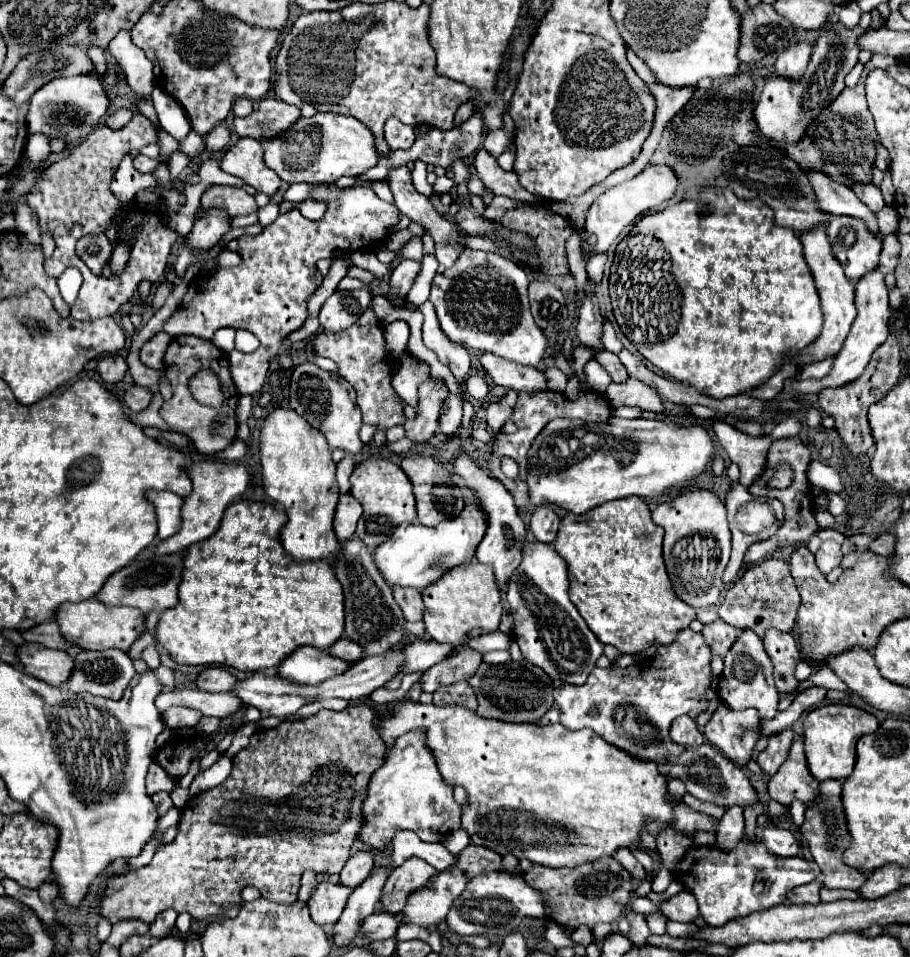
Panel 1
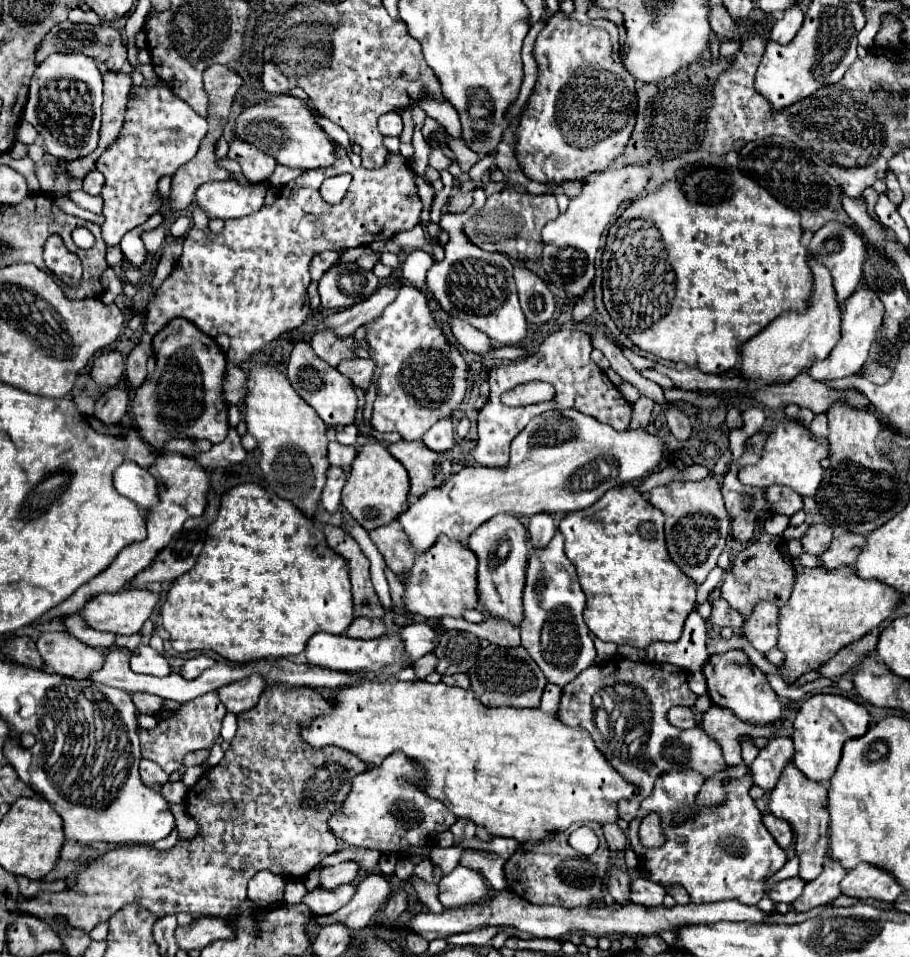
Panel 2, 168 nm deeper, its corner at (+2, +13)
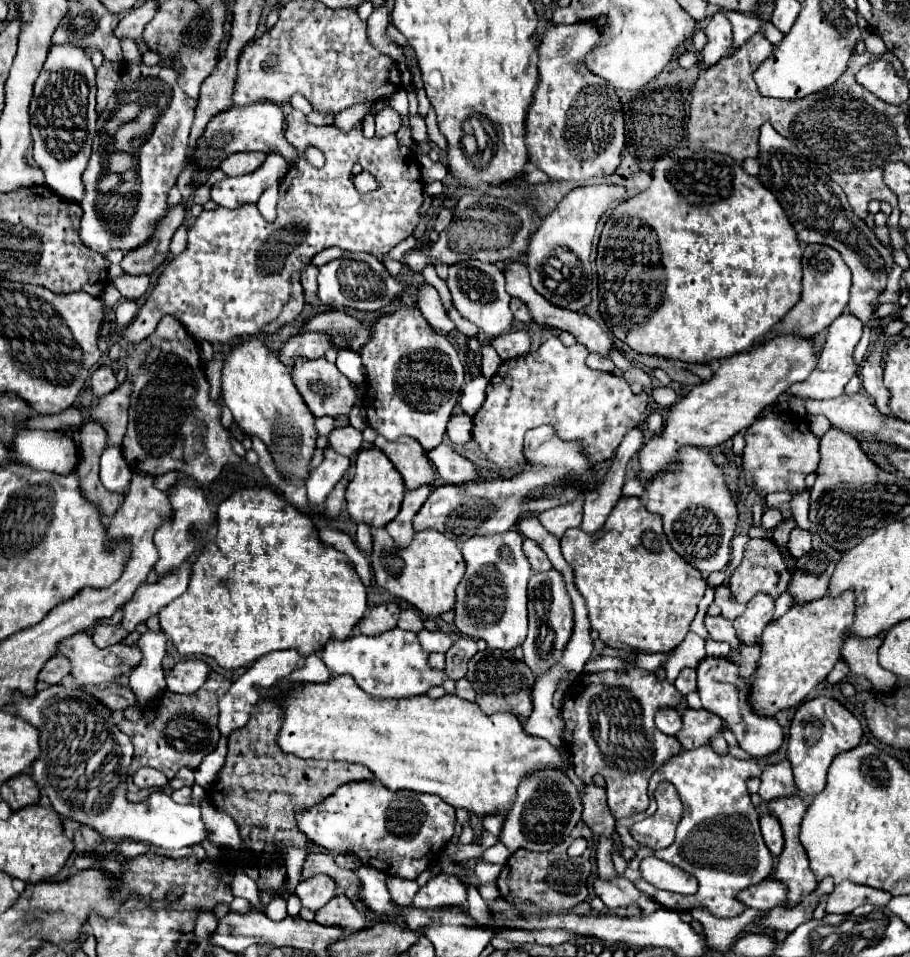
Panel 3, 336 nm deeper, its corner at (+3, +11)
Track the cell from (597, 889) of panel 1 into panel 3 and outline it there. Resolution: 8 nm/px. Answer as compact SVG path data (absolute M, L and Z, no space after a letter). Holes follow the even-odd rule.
M580 822L580 824L574 828L574 832L570 834L570 838L568 838L564 844L560 844L558 848L554 848L554 850L550 850L550 852L518 850L518 852L514 852L514 854L508 858L508 862L504 864L504 868L502 868L502 872L500 872L498 880L496 880L496 882L498 882L498 888L500 888L500 896L502 896L504 900L510 900L510 904L534 904L534 906L538 906L538 908L544 910L544 912L564 912L564 910L570 910L570 908L574 908L576 904L584 902L586 896L588 896L588 876L592 874L592 862L590 862L590 858L594 856L594 850L596 850L596 836L586 828L584 822ZM576 838L584 838L584 840L588 842L588 848L586 848L586 852L584 852L582 856L570 858L570 856L566 854L566 850L568 850L570 842L576 840Z

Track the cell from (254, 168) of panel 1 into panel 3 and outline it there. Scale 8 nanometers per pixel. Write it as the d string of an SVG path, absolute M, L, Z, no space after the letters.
M236 152L234 156L228 156L220 164L220 170L226 176L244 176L248 172L254 172L264 158L266 158L264 152Z

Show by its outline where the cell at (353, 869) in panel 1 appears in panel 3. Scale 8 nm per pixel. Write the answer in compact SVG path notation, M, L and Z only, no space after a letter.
M302 880L296 888L296 896L300 898L302 906L316 912L320 910L326 902L330 902L330 898L336 896L336 890L330 888L330 884L322 884L322 880Z

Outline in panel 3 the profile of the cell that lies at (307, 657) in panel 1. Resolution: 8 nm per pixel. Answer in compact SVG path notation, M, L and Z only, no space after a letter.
M392 628L388 632L376 634L376 636L352 636L350 640L330 640L324 650L322 650L322 660L330 668L332 674L350 674L356 684L370 696L378 698L410 698L410 696L420 696L426 694L434 686L442 686L446 680L446 672L434 670L428 664L428 652L422 650L416 632L406 632L400 628Z

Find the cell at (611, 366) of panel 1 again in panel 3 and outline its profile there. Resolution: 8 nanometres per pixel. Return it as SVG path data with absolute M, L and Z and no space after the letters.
M588 354L588 360L586 364L592 368L592 370L602 370L602 372L614 372L614 364L612 360L604 358L604 356L598 356L598 354Z

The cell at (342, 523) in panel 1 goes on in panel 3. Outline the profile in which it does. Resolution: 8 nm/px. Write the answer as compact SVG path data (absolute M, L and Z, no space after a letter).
M330 446L324 448L324 460L318 468L314 468L306 480L308 500L312 506L322 506L326 496L332 492L332 488L338 484L338 480L344 476L344 472L350 466L350 458L334 452Z

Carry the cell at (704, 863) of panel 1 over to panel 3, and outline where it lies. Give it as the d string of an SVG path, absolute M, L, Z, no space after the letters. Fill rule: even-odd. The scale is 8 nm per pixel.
M704 744L694 750L684 750L678 756L674 756L670 762L662 764L658 772L650 778L648 794L650 800L656 784L662 780L668 780L676 786L680 800L684 804L684 818L678 824L674 842L664 850L650 850L642 848L636 842L630 842L630 834L626 828L626 818L616 820L616 834L620 836L624 846L630 846L636 850L636 858L628 862L628 868L624 876L644 894L648 894L652 900L662 904L666 910L674 912L690 912L692 908L706 908L710 914L718 918L730 918L744 912L742 904L734 900L736 892L742 888L748 888L752 884L760 884L762 880L770 878L770 872L774 870L774 858L770 856L758 826L758 814L754 804L750 802L750 794L746 790L746 780L752 776L760 776L762 770L754 760L738 760L730 754L722 756L712 750L710 744ZM646 856L662 858L678 868L682 868L688 874L694 874L698 878L698 892L694 896L682 896L666 890L658 890L652 884L648 884L640 876L640 862Z

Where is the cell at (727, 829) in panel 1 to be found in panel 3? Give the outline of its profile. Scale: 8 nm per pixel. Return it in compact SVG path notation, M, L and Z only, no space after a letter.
M788 760L774 764L774 766L766 766L760 780L762 780L762 784L760 784L758 796L764 802L788 798L798 790L794 784L794 776L792 776L792 768L790 768Z

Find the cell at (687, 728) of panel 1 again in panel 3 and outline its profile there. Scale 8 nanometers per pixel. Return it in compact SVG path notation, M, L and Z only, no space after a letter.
M672 708L660 710L658 716L654 718L654 722L656 722L656 728L658 728L660 732L668 734L668 736L674 736L674 734L682 728L682 718L680 718L680 714L678 714L676 710L672 710Z

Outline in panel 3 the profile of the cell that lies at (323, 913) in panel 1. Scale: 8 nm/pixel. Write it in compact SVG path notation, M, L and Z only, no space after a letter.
M344 894L334 896L324 908L320 908L316 912L316 922L322 926L340 926L348 932L358 932L368 926L366 914L358 912Z

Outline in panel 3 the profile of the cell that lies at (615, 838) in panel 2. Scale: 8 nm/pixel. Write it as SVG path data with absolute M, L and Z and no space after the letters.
M594 782L584 784L582 792L584 824L598 836L612 836L614 834L614 816L606 802L606 790Z

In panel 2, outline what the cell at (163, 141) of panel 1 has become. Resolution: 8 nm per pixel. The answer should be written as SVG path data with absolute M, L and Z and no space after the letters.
M65 20L65 22L61 22L61 24L55 24L49 32L47 32L47 36L41 40L41 44L37 46L37 52L35 52L35 62L37 64L41 64L47 56L51 56L51 54L55 54L55 52L65 52L65 54L69 54L69 52L81 52L81 54L85 54L85 56L91 56L97 64L105 64L109 70L113 70L113 72L125 72L125 74L129 74L131 76L131 72L133 72L133 66L129 64L129 60L127 60L127 50L125 50L125 46L123 46L123 40L121 40L121 34L115 30L115 28L103 28L103 26L99 26L99 28L95 28L95 26L91 26L91 24L73 24L73 22L69 22L69 20Z

